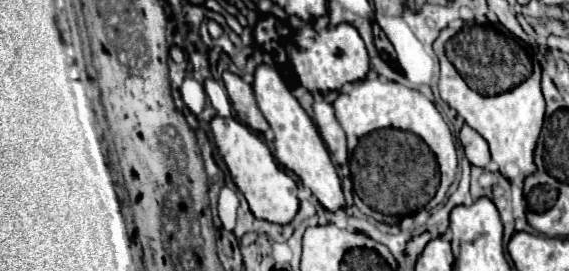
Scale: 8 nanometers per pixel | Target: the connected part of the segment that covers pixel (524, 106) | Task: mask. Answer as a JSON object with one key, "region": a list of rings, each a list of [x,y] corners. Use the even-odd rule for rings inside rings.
{"region":[[[455,25],[443,29],[439,39],[433,45],[435,53],[441,61],[441,79],[439,79],[441,99],[449,107],[453,107],[457,111],[457,115],[461,115],[463,121],[469,127],[473,127],[489,143],[491,159],[499,165],[499,173],[505,179],[509,179],[513,185],[523,189],[525,177],[529,177],[535,171],[533,157],[535,157],[537,139],[539,139],[543,119],[545,119],[545,101],[543,101],[543,93],[541,93],[541,85],[539,85],[539,81],[541,81],[540,63],[545,61],[545,56],[542,53],[535,56],[531,77],[527,81],[523,81],[519,87],[505,91],[501,95],[495,95],[495,97],[483,97],[467,87],[467,83],[457,73],[457,69],[445,57],[445,43],[455,35],[455,31],[457,31]]]}

